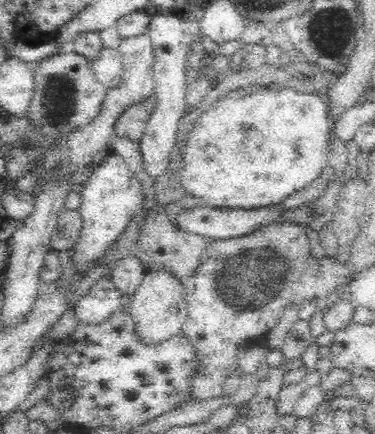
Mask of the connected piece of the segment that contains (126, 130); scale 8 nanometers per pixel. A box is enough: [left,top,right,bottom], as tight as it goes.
[115,93,156,140]

